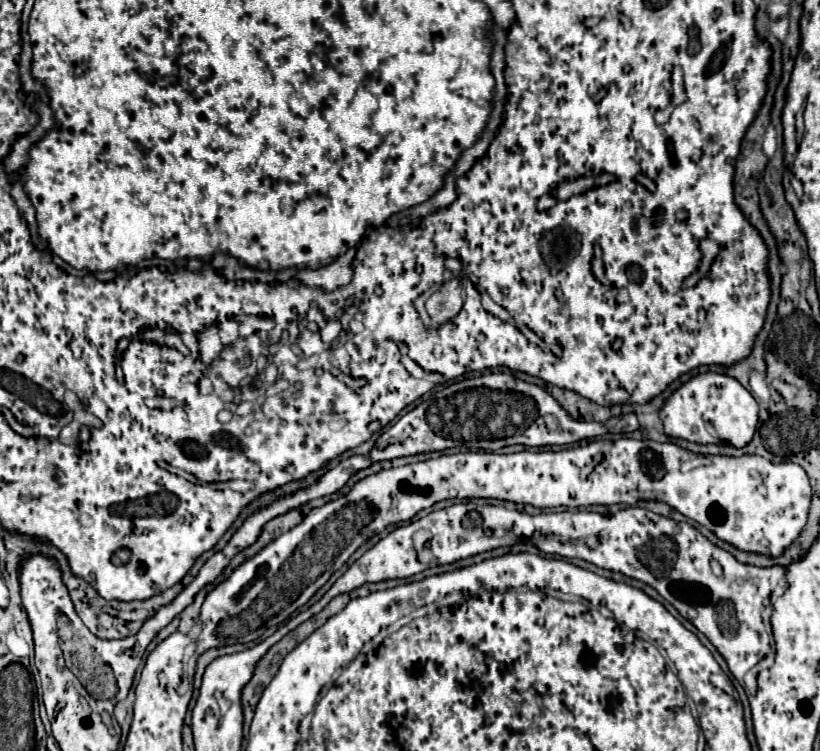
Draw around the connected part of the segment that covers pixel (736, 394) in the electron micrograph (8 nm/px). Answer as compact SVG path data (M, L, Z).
M714 372L696 376L678 388L660 410L660 418L664 422L664 434L670 438L696 444L732 444L736 448L752 442L760 424L758 404L752 394L734 378Z

